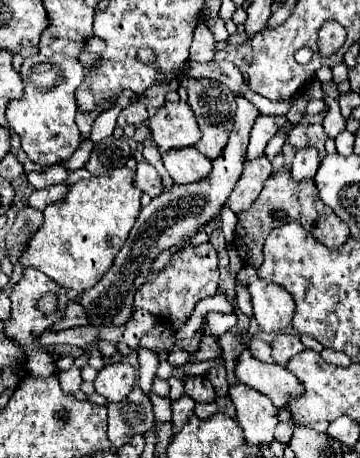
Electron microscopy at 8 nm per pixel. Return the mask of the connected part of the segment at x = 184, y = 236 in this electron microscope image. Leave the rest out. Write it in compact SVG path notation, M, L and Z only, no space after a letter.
M236 98L236 102L238 102L238 110L234 116L234 130L230 132L230 140L228 140L222 156L216 160L212 174L206 180L200 180L196 184L188 184L188 186L174 184L170 190L164 190L158 198L152 198L150 204L146 204L142 208L126 244L116 254L112 268L90 290L86 290L78 296L78 302L82 304L82 308L88 316L88 322L92 326L126 324L130 320L132 308L134 308L132 298L134 298L136 290L146 282L148 274L152 272L152 264L154 264L156 256L170 248L182 250L182 246L198 230L202 230L210 220L214 220L220 214L220 208L226 204L230 192L234 190L234 186L242 174L250 130L260 114L258 108L252 102L248 102L246 98Z

